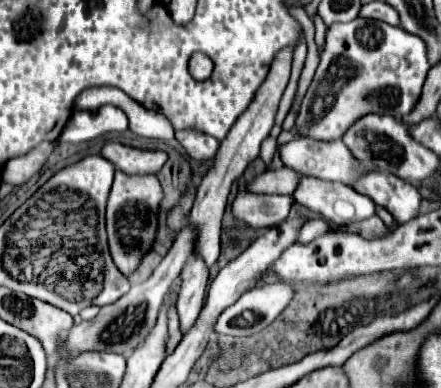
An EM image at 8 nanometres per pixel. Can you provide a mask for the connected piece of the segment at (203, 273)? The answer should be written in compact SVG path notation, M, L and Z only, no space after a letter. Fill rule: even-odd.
M191 258L181 272L181 290L177 298L177 312L181 318L181 328L187 330L199 316L203 308L203 298L209 282L209 270L203 266L203 258Z

